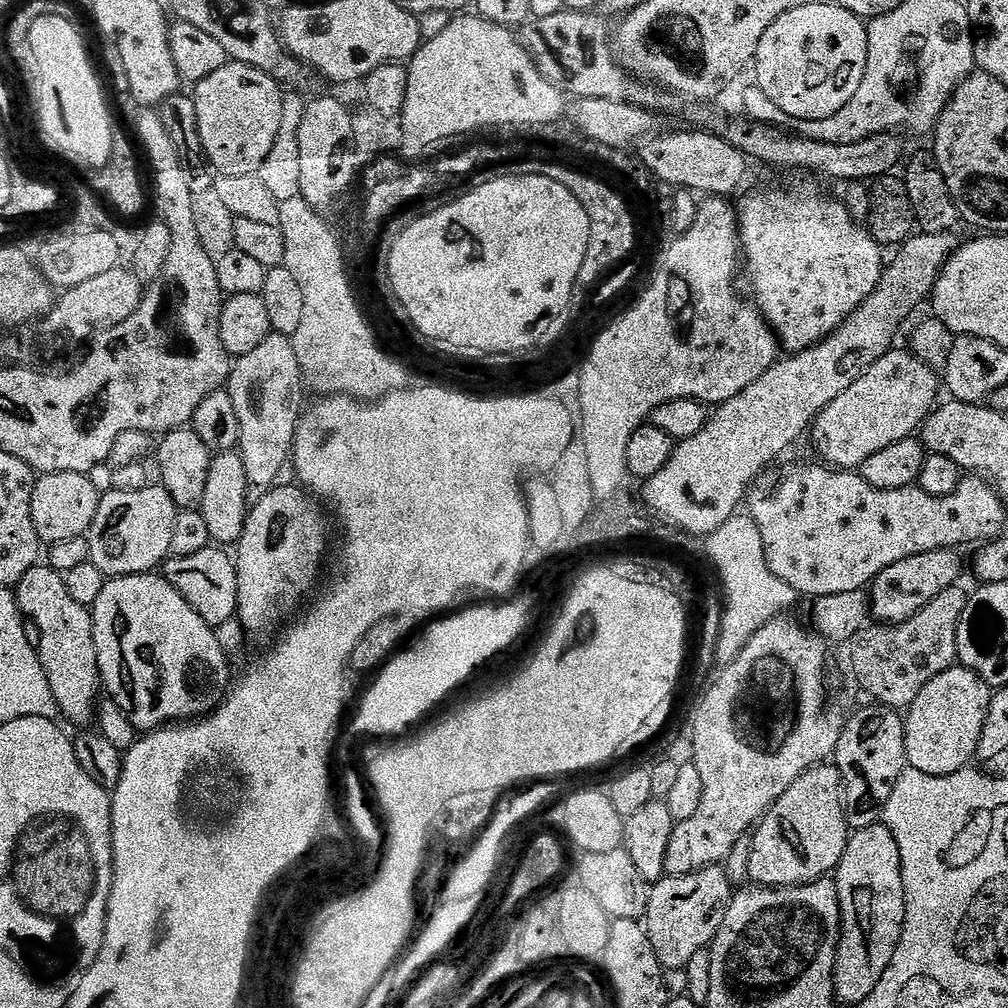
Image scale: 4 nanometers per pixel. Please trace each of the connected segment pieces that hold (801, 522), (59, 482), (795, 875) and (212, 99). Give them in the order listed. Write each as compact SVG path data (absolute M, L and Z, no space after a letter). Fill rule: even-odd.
M819 467L788 468L780 477L765 474L750 493L750 515L762 532L769 568L801 597L859 592L867 589L882 570L894 566L894 562L902 562L902 558L936 552L940 548L956 550L961 547L959 544L987 542L1005 531L1005 501L999 491L983 478L961 479L954 494L934 498L919 486L887 492L870 486L855 471Z
M50 472L37 479L36 493L32 495L32 517L41 541L54 545L66 538L78 538L96 523L102 492L96 489L92 478L83 472Z
M817 766L803 772L790 787L781 794L775 804L764 813L751 833L753 850L750 853L749 877L757 885L769 888L792 888L795 884L813 884L835 873L844 847L850 839L848 817L844 815L842 781L834 766Z
M229 62L222 70L214 70L210 78L194 85L196 92L196 128L200 131L200 144L208 160L219 175L250 175L259 173L282 126L283 98L285 93L273 76L266 75L249 64Z

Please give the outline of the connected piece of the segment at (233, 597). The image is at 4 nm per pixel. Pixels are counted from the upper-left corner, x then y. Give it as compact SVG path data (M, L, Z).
M209 546L201 550L198 554L169 559L162 568L164 579L168 580L183 594L189 606L192 607L206 623L213 626L221 626L220 624L226 623L231 616L233 619L233 617L237 615L238 574L236 573L236 561L231 555L227 556L224 552L227 551L221 550L216 546Z

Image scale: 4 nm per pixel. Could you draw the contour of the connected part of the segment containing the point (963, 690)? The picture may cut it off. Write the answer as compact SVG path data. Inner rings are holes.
M953 666L926 682L922 694L914 698L906 712L909 765L921 776L952 776L965 771L971 765L968 763L977 759L976 751L985 739L984 726L988 723L991 701L988 684L968 668Z

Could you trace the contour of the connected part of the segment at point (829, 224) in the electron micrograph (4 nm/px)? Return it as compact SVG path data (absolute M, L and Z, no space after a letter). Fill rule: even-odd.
M800 184L797 188L764 188L761 192L752 192L741 204L738 204L738 219L740 222L742 260L746 265L746 272L748 268L749 278L752 279L751 299L760 309L773 332L776 333L777 341L785 353L805 352L806 349L825 340L834 330L838 330L838 326L842 326L844 320L850 318L850 314L854 314L854 310L858 310L858 306L862 306L862 302L866 302L866 298L870 298L870 294L874 294L874 290L884 273L886 267L885 249L871 236L861 221L854 219L843 199L836 197L835 200L834 197L827 196L816 184Z

